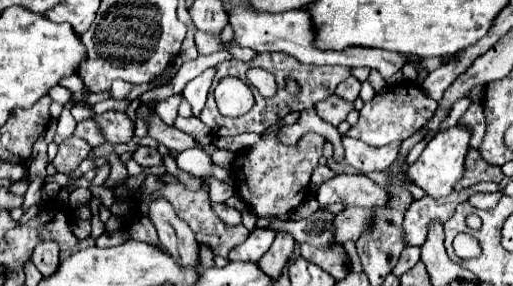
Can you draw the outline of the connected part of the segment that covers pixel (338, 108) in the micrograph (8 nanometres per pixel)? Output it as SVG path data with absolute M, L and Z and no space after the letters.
M331 95L329 99L317 103L315 109L317 109L317 115L323 121L327 121L331 125L339 125L341 121L345 121L347 113L353 109L353 103L347 103L345 99L339 99L337 95Z

